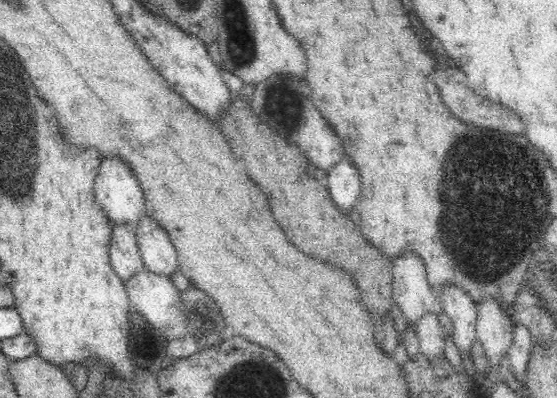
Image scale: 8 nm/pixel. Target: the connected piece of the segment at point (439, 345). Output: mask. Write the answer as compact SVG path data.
M429 312L421 317L415 325L415 333L419 339L419 353L425 355L433 363L445 355L445 333L439 323L438 314Z

